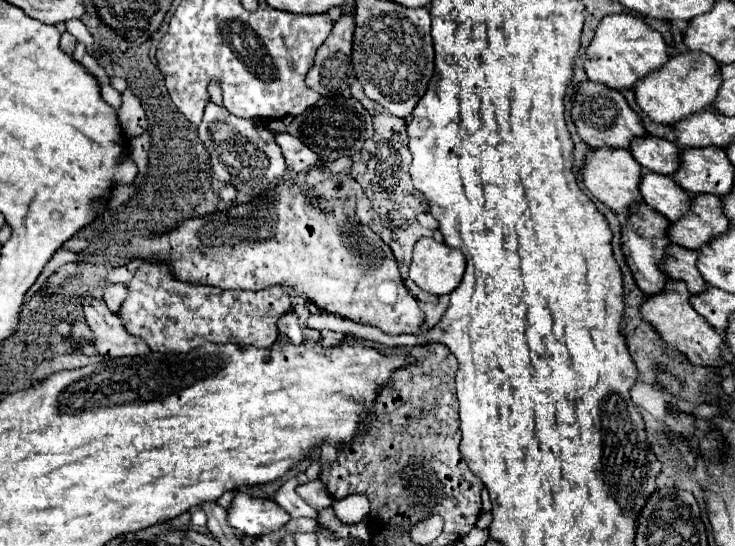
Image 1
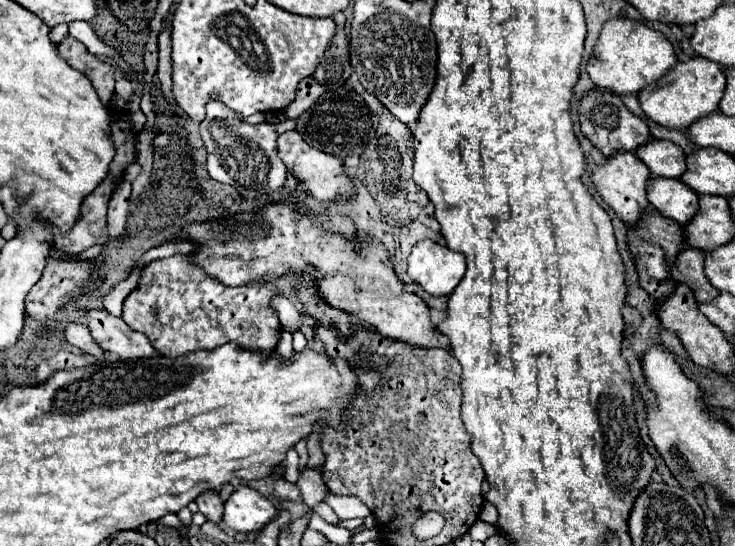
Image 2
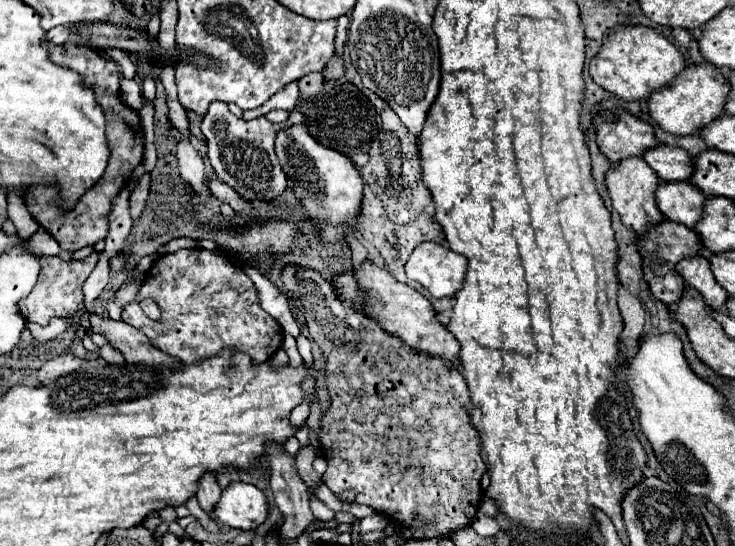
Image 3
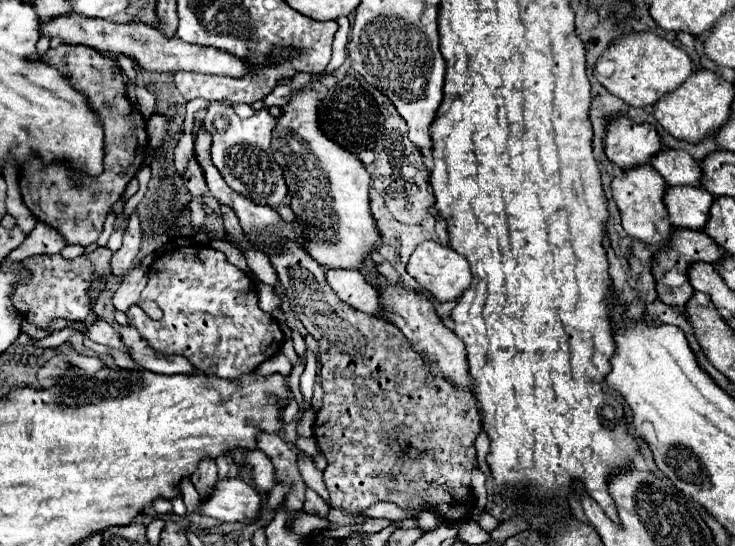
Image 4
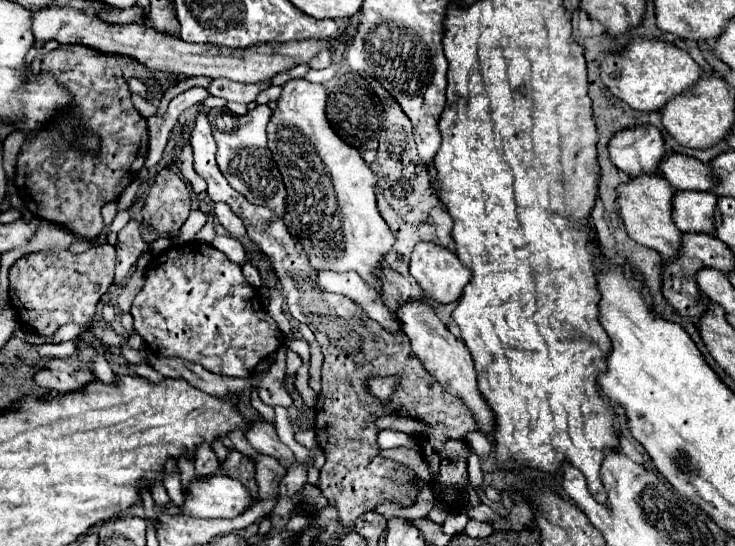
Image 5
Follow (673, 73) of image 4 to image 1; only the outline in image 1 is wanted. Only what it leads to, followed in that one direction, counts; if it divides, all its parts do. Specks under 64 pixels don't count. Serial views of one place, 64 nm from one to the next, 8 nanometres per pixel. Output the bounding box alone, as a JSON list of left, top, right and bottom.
[584,14,668,90]

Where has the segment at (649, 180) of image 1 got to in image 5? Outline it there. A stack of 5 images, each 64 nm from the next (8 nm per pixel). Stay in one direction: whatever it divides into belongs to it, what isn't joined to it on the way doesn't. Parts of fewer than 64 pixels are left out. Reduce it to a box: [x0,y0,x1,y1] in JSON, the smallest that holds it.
[672,192,718,234]

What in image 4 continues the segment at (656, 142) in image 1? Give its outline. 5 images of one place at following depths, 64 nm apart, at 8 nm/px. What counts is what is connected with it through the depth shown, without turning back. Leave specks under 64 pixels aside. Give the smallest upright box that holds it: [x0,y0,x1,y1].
[652,150,702,186]

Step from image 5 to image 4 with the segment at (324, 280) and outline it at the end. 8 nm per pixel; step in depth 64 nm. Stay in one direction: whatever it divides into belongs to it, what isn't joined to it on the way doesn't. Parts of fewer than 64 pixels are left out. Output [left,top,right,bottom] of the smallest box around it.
[326,270,382,318]

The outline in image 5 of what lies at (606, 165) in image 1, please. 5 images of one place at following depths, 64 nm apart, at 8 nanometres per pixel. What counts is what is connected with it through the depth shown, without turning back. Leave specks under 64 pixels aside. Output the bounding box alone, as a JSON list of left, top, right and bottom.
[618,176,682,260]

